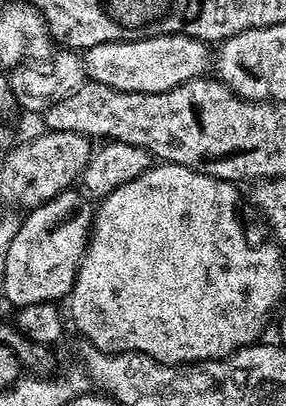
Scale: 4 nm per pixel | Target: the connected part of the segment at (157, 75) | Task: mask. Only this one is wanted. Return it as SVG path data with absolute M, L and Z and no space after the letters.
M172 33L162 37L144 37L138 41L108 41L84 50L85 71L90 82L106 85L128 93L158 93L179 87L193 77L200 77L211 65L211 49L206 42L188 37L185 33Z

